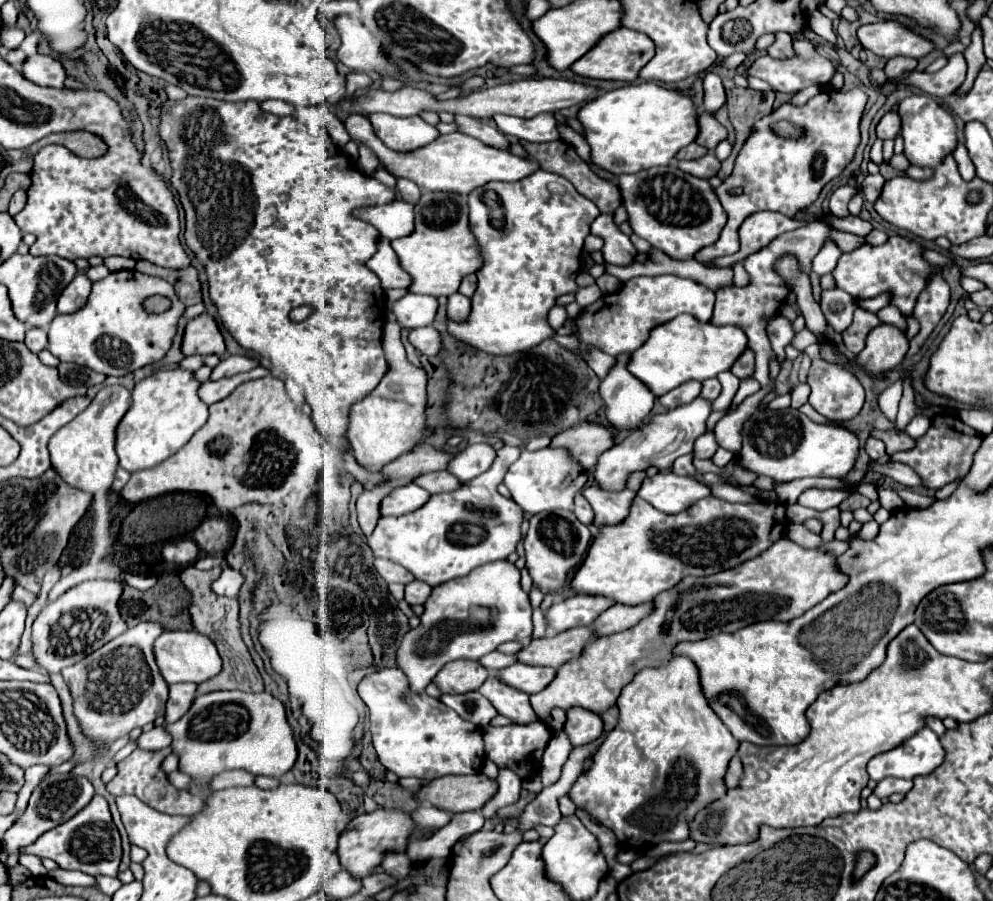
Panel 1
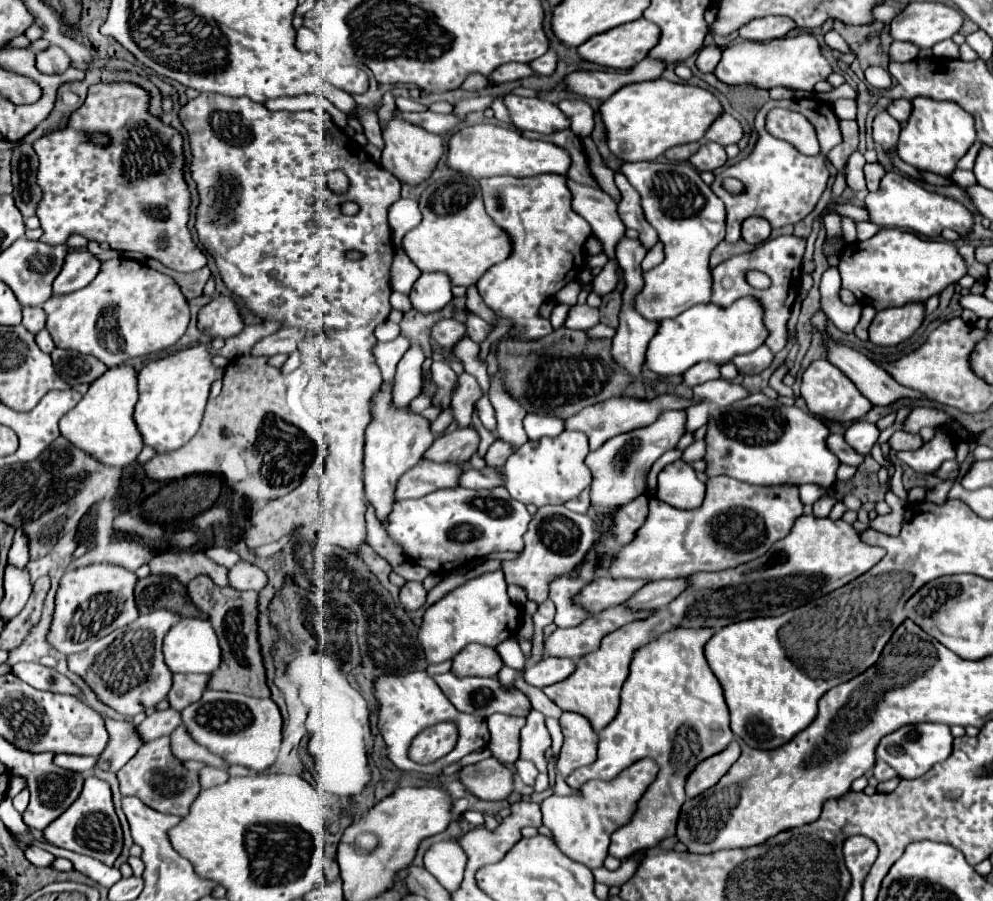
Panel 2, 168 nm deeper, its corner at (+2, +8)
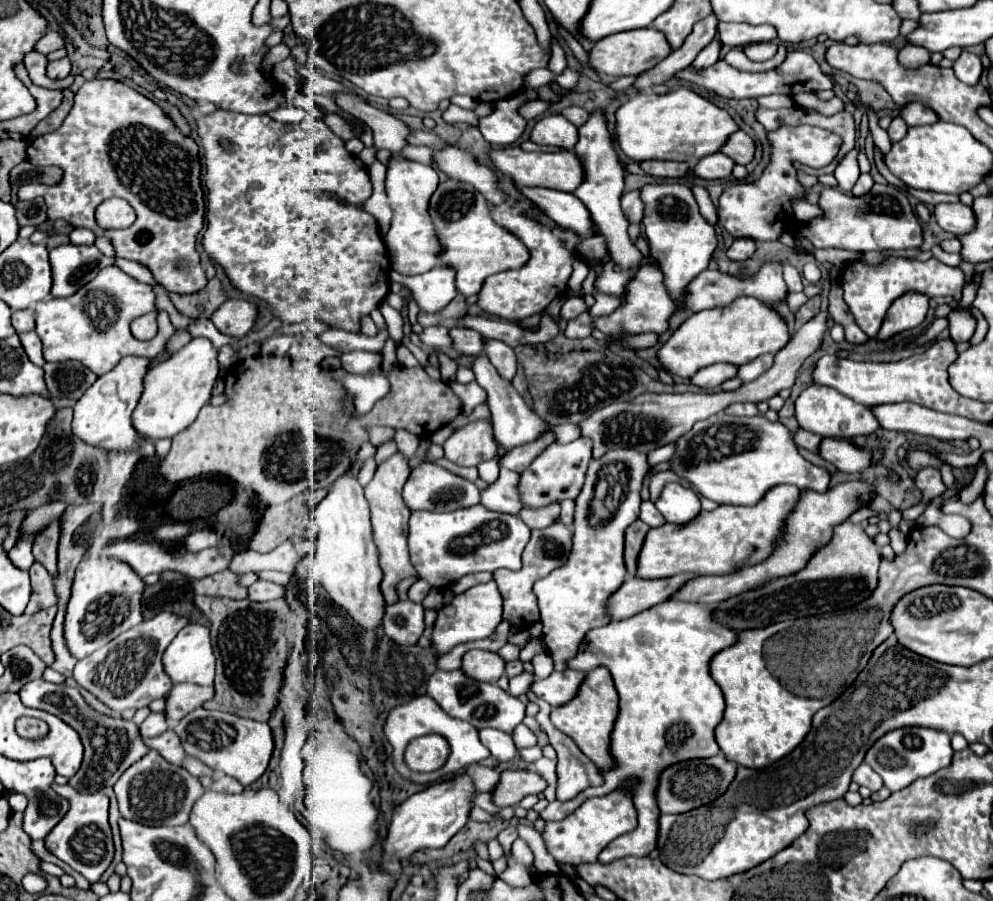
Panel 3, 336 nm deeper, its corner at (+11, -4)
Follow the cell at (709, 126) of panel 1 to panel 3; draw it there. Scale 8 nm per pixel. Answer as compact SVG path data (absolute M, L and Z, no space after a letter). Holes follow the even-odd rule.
M737 131L733 139L729 139L725 143L725 155L733 157L735 163L739 165L747 165L753 161L753 155L755 155L755 141L745 133L745 131Z

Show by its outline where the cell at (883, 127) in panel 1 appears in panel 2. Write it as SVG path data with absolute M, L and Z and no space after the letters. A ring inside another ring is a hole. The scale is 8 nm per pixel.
M896 99L896 101L892 101L892 103L886 107L886 111L888 111L898 123L902 123L902 121L906 121L906 119L910 117L910 101L908 101L908 99Z

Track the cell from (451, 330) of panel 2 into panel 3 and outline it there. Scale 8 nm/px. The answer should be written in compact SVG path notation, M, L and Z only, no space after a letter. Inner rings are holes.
M453 327L451 329L451 337L453 337L453 347L457 351L461 351L463 355L481 355L483 353L483 335L473 331L473 329L465 329L465 327Z

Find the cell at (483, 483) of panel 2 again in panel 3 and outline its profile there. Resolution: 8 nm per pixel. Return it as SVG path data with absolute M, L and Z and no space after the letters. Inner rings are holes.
M501 467L499 479L489 485L489 489L481 491L481 505L491 511L519 515L519 511L523 509L519 495L519 473Z

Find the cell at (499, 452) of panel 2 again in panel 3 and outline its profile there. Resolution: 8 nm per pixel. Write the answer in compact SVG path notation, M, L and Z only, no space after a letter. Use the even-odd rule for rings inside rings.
M545 433L543 437L535 439L533 443L525 443L525 445L521 445L521 447L505 453L503 459L501 459L501 465L507 467L507 469L513 469L513 471L517 471L517 473L523 473L523 469L527 469L529 463L531 463L547 445L551 445L553 441L555 441L553 433Z

